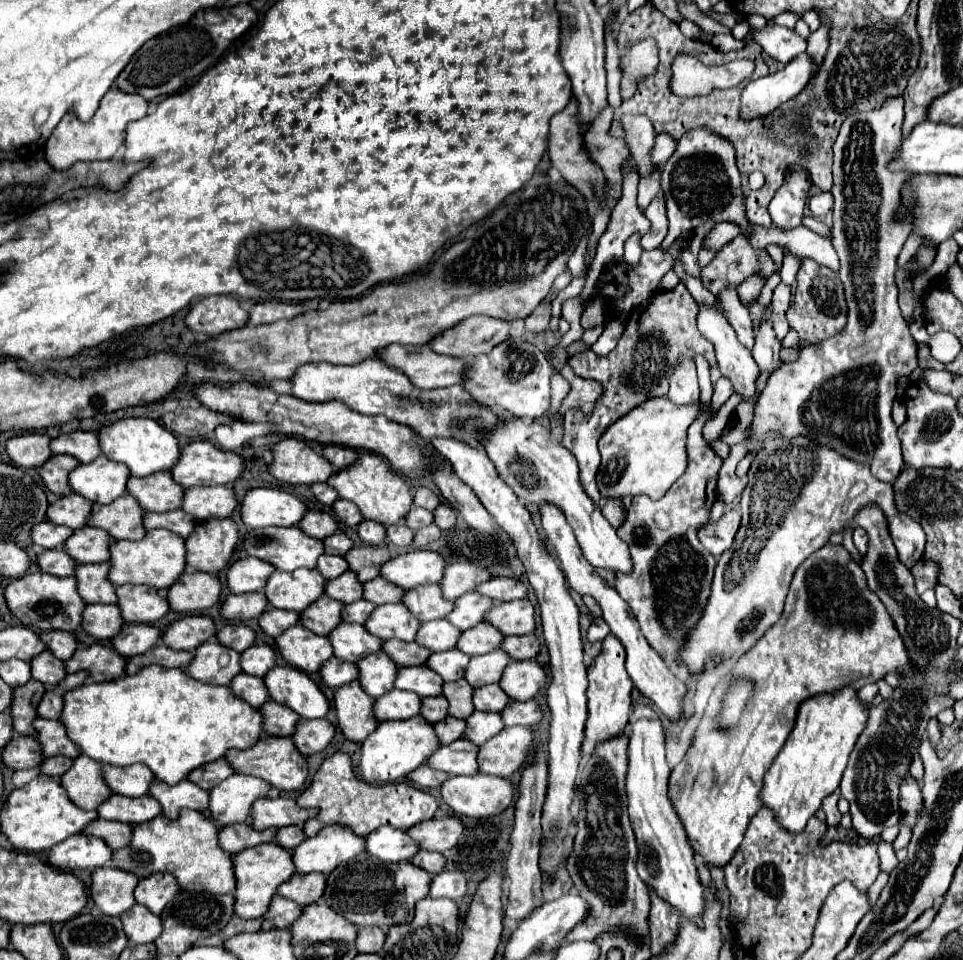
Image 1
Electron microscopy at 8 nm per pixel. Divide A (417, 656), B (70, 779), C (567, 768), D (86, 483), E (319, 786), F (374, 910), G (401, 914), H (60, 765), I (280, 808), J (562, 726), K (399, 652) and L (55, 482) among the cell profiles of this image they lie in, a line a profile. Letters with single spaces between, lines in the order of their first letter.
A K
B
C J
D
E
F G
H
I
L

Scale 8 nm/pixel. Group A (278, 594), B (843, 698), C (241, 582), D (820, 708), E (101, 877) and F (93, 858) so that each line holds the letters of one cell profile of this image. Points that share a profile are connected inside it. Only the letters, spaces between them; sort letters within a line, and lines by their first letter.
A
B D
C
E
F

